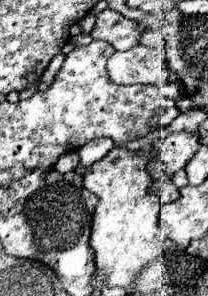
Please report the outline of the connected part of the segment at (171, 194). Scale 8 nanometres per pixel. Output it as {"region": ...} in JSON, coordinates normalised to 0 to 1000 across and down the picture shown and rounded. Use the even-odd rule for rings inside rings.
{"region":[[[822,605],[798,615],[740,615],[731,635],[721,635],[721,649],[750,655],[750,639],[760,639],[769,676],[784,679],[784,686],[832,682],[865,662],[861,642],[832,622]]]}

